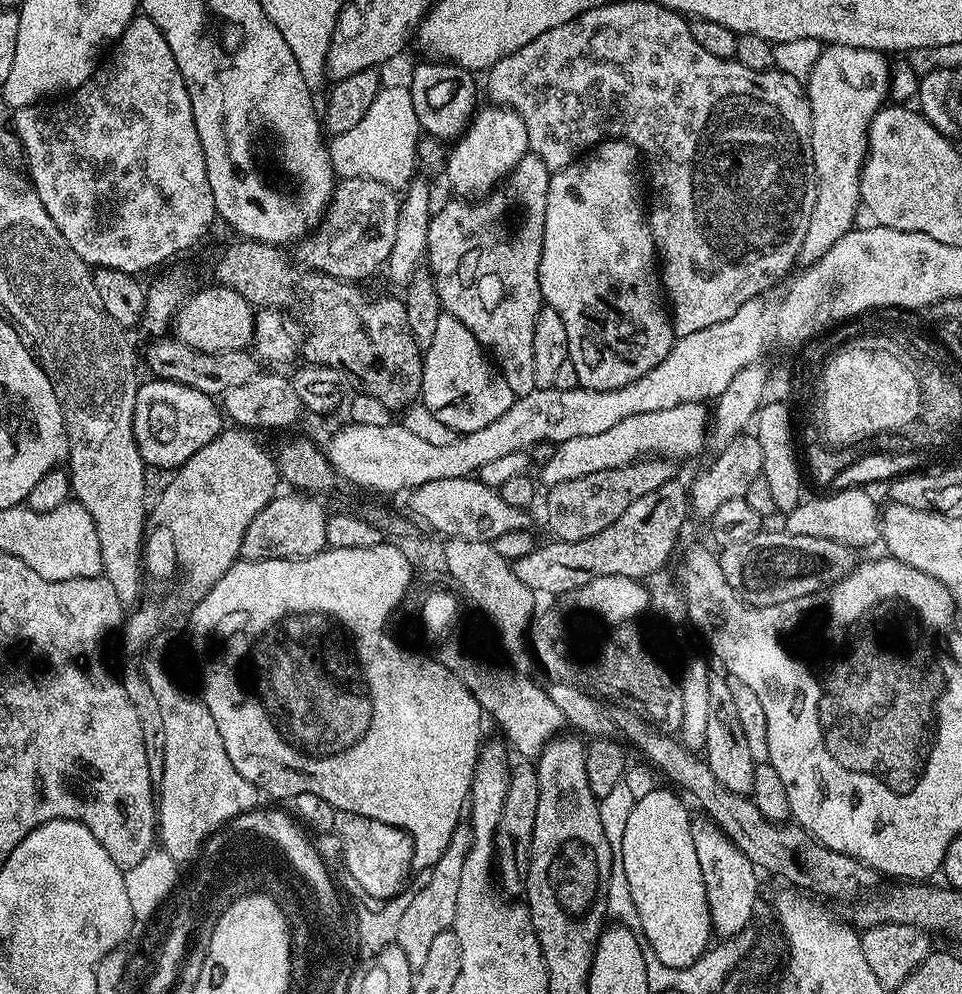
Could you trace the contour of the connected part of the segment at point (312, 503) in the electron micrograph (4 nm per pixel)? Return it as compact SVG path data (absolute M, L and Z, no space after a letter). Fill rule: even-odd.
M277 494L264 509L259 512L246 526L246 534L240 543L240 556L245 560L304 560L325 551L329 547L327 542L327 522L329 513L319 504L320 500L306 494L292 494L283 496Z

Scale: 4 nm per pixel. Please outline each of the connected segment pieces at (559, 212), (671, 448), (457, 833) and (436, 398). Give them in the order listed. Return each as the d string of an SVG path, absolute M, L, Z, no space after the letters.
M603 140L594 148L589 148L583 156L578 156L564 168L555 169L548 177L548 193L546 194L546 226L542 234L542 258L538 266L538 282L543 303L547 307L558 310L562 322L566 326L566 342L568 343L568 358L574 370L580 375L579 387L590 390L618 390L654 370L672 349L674 333L669 309L662 299L662 276L658 271L658 253L652 231L648 225L648 208L646 207L646 192L640 189L640 180L636 171L642 168L642 157L636 147L625 140Z
M704 402L633 414L623 422L614 422L614 426L602 434L586 434L582 438L570 438L555 445L551 449L552 457L545 462L540 476L545 480L545 485L551 486L558 482L570 482L574 478L586 478L586 474L598 474L598 470L614 470L635 464L641 458L667 458L681 462L706 448L709 436L710 408Z
M461 826L454 830L444 856L438 858L438 862L427 873L428 881L420 889L412 892L410 906L403 911L394 942L400 947L402 954L406 954L406 962L413 970L418 970L422 962L426 962L435 936L449 931L455 925L458 910L458 886L462 883L462 862L468 852L469 839L470 832L467 827Z
M441 313L434 339L424 352L421 401L443 425L458 434L472 432L497 421L515 400L495 363L470 330L448 313Z

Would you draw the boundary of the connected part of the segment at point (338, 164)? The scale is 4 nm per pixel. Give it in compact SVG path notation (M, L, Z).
M381 87L379 94L370 102L370 110L354 126L340 136L331 137L327 145L332 168L340 178L370 178L397 190L404 190L414 179L418 165L418 145L422 129L418 114L414 114L411 91L404 88Z

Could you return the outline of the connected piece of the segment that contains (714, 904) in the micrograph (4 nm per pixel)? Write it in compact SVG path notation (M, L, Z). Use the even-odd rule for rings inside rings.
M693 819L691 837L701 867L703 886L706 888L712 930L717 937L735 938L749 927L758 900L756 867L742 854L729 838L711 821Z

